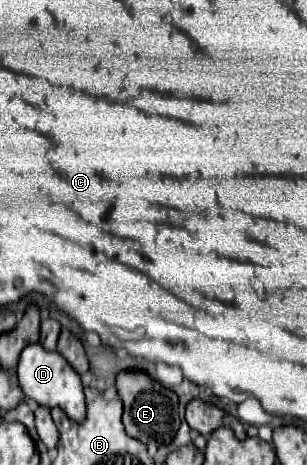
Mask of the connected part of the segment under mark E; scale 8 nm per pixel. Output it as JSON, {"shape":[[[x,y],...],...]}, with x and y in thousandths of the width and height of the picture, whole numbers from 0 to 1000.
{"shape":[[[391,800],[378,813],[378,843],[397,860],[404,890],[397,908],[410,916],[410,933],[456,946],[482,959],[482,951],[508,951],[515,959],[554,955],[586,920],[580,895],[580,852],[560,839],[502,839],[508,822],[469,800]]]}

